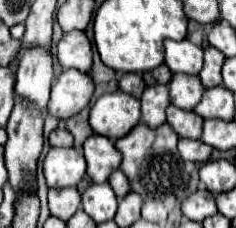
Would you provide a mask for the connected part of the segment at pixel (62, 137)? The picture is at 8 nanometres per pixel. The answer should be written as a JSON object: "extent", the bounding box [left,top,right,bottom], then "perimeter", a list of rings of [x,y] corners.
{"extent":[50,122,72,146],"perimeter":[[[60,122],[56,130],[50,132],[50,144],[52,146],[72,146],[72,134],[66,130],[66,126]]]}

